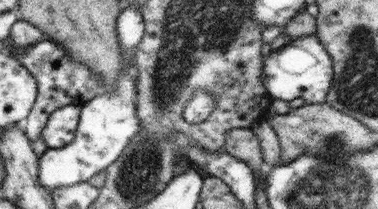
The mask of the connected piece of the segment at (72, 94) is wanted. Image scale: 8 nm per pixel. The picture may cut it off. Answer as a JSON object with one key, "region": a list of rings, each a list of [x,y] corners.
{"region":[[[44,40],[38,44],[29,45],[28,48],[16,48],[16,58],[36,79],[38,85],[35,105],[22,123],[30,142],[39,140],[49,116],[55,110],[63,109],[71,104],[83,106],[88,100],[103,93],[100,78],[95,76],[96,73],[89,71],[86,64],[71,61],[60,46],[53,41]]]}

